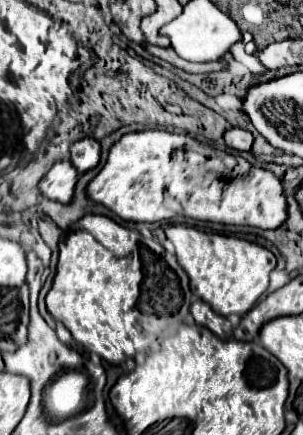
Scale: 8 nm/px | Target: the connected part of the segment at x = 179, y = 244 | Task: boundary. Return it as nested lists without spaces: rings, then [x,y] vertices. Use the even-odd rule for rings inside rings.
[[[180,224],[168,226],[166,236],[176,248],[178,264],[190,278],[192,292],[206,300],[206,304],[210,304],[210,308],[214,308],[214,312],[218,312],[220,316],[244,316],[266,292],[268,276],[276,266],[276,256],[270,250],[240,238],[206,234]]]

